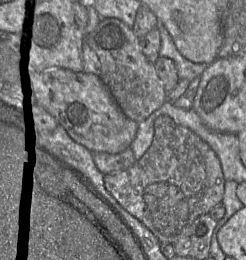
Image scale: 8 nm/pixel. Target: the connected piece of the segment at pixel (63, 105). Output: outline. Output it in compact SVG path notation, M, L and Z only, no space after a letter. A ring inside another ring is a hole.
M69 69L38 71L38 91L47 108L77 143L93 153L121 153L134 141L138 123L125 115L100 76Z

